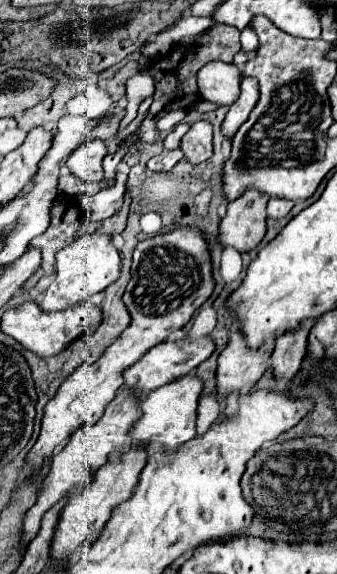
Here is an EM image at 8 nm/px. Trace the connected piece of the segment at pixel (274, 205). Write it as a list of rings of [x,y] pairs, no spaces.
[[[271,198],[269,204],[267,204],[267,214],[269,218],[283,218],[285,214],[289,214],[289,210],[293,208],[293,200],[287,200],[287,198]]]

